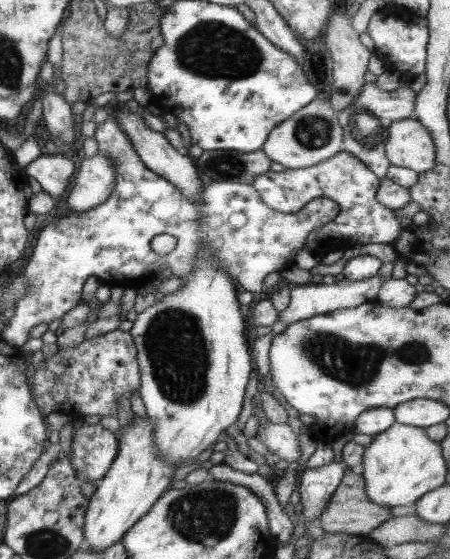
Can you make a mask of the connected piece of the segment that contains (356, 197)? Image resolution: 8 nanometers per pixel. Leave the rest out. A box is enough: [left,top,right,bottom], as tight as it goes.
[253,150,403,256]

